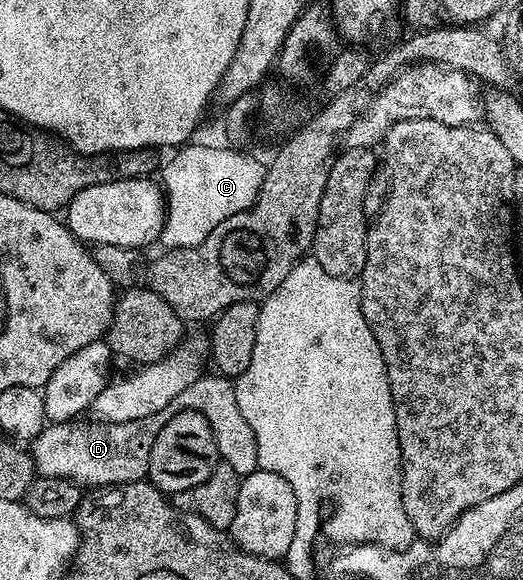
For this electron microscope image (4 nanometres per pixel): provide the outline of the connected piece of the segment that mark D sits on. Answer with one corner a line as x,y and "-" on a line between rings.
222,374
214,375
200,376
197,382
193,382
193,386
189,386
189,390
181,390
181,394
177,394
177,398
173,398
165,410
157,410
157,414
149,414
149,418
137,418
137,422
48,423
29,444
36,473
49,478
72,480
80,486
92,484
95,490
144,479
149,470
149,454
153,454
153,442
157,442
157,434
161,434
161,426
165,426
173,414
193,410
205,414
211,423
213,438
217,438
217,450
226,464
233,466
241,478
249,475
259,468
257,438
249,428
249,422
245,422
241,406
237,406
234,383

